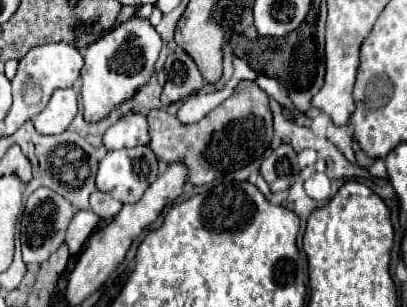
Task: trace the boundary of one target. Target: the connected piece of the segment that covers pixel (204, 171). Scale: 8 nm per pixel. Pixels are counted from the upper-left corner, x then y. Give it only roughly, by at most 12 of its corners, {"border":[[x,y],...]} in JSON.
{"border":[[241,82],[185,126],[147,120],[151,150],[209,184],[261,158],[273,140],[269,96]]}

